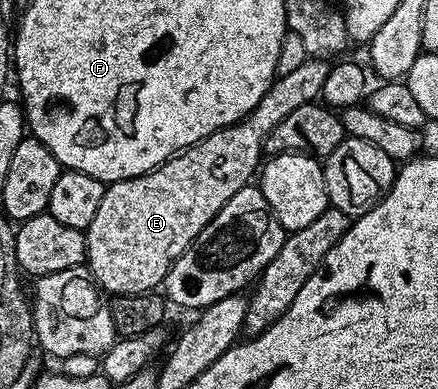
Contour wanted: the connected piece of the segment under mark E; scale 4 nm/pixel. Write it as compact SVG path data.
M325 58L305 59L303 66L291 70L291 74L277 76L267 94L263 94L259 106L255 106L255 110L251 110L241 120L228 124L218 132L212 132L207 138L186 148L184 152L169 157L158 168L153 168L142 176L112 181L106 187L103 203L95 213L91 226L84 229L85 258L92 279L106 293L114 292L117 298L138 296L160 289L173 261L179 258L179 254L183 254L183 250L187 250L187 246L191 246L191 242L203 230L203 226L207 226L207 222L211 222L211 218L219 214L221 207L237 191L246 187L252 181L249 180L252 176L254 179L263 160L265 139L272 134L275 126L299 106L314 103L320 97L330 67L330 61Z

